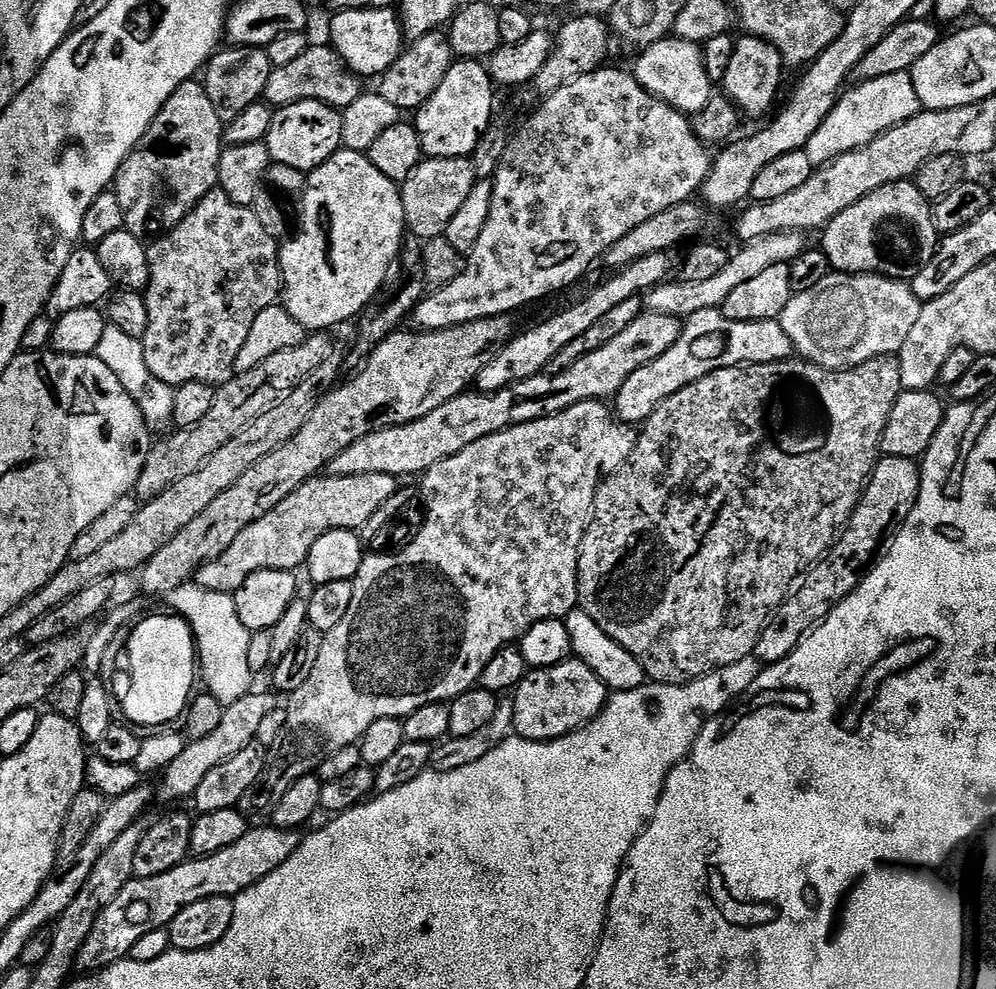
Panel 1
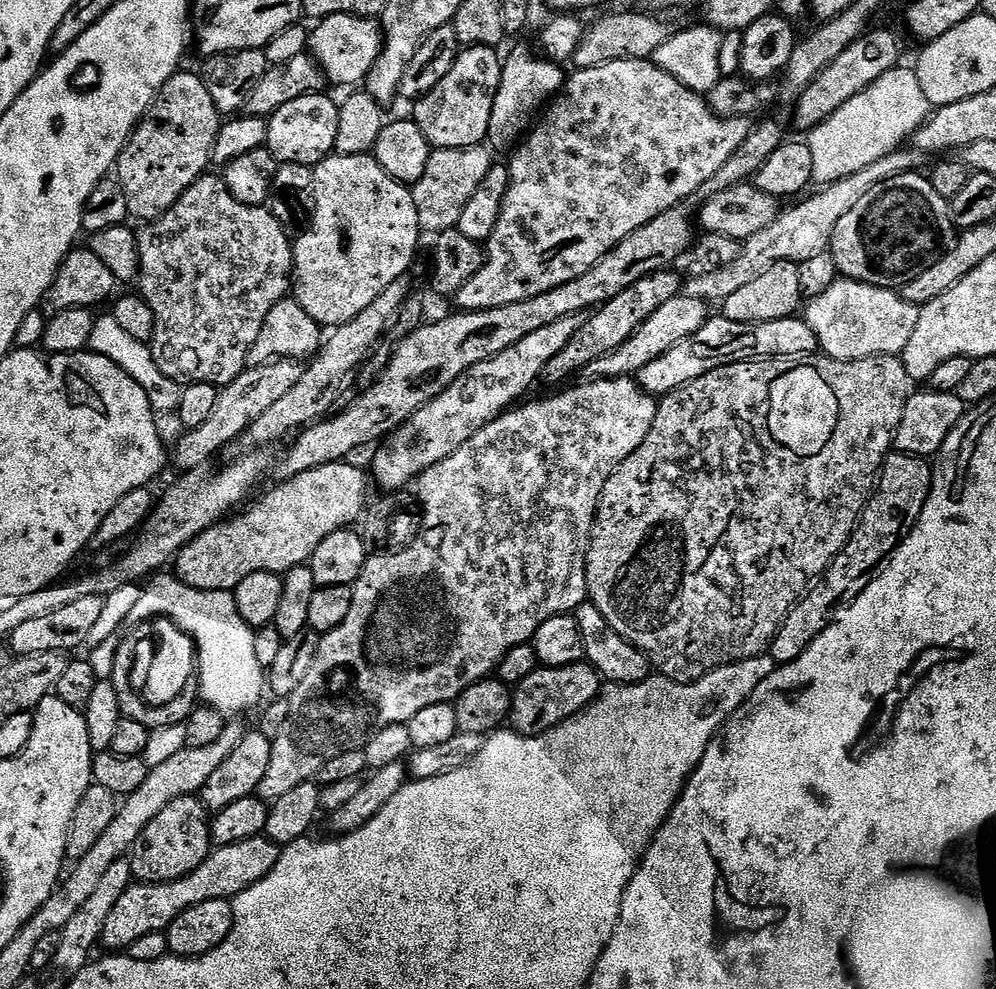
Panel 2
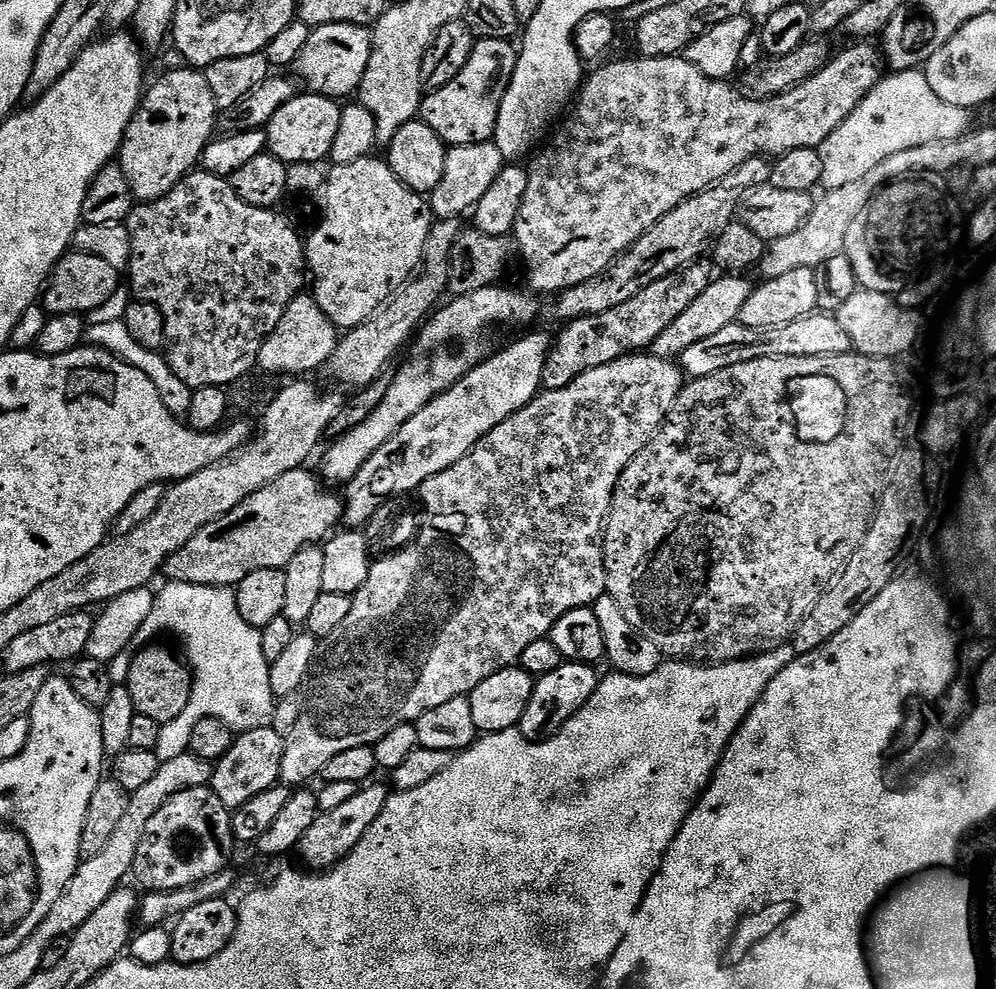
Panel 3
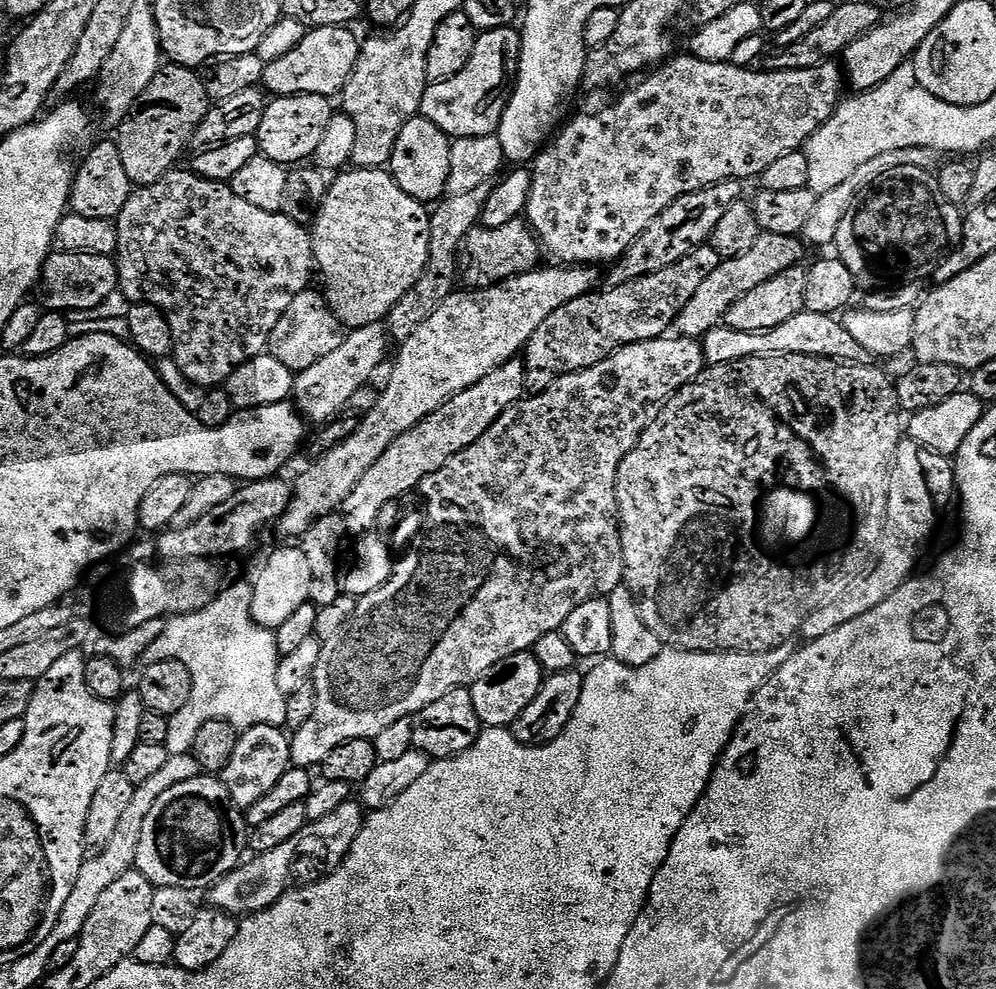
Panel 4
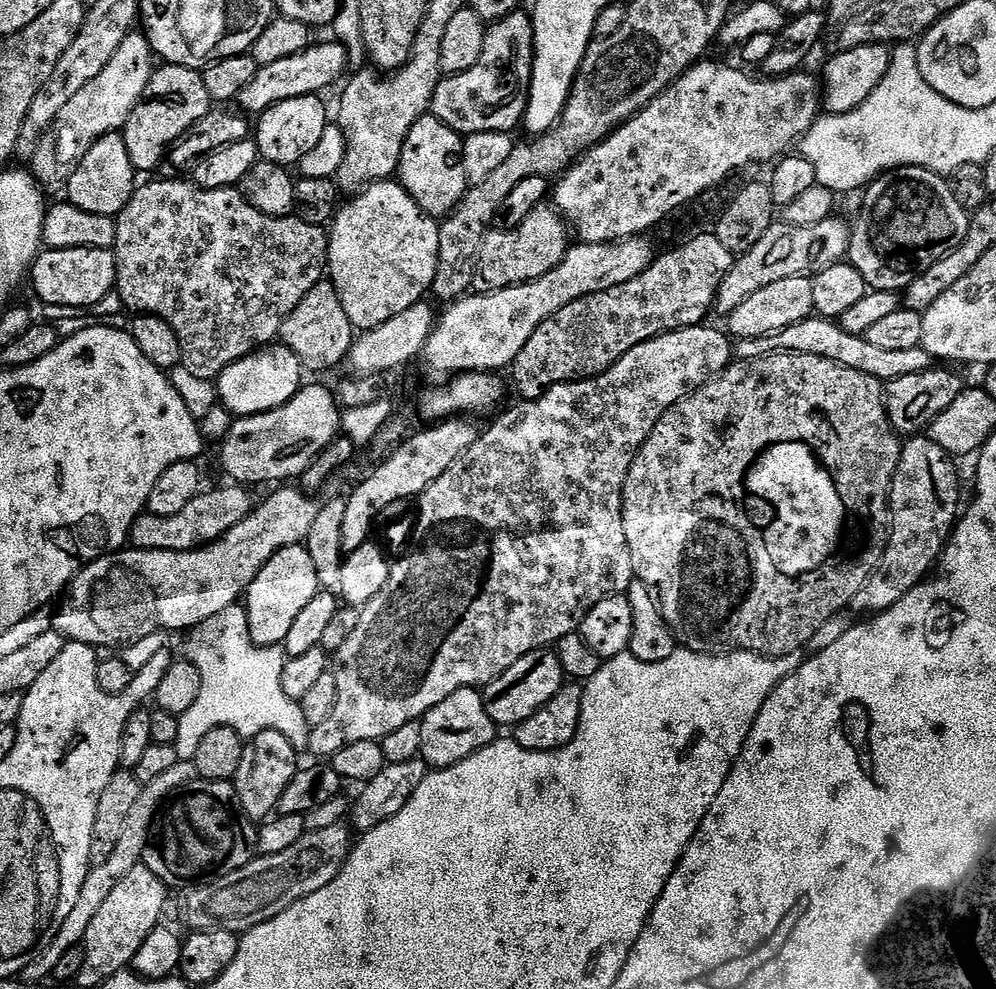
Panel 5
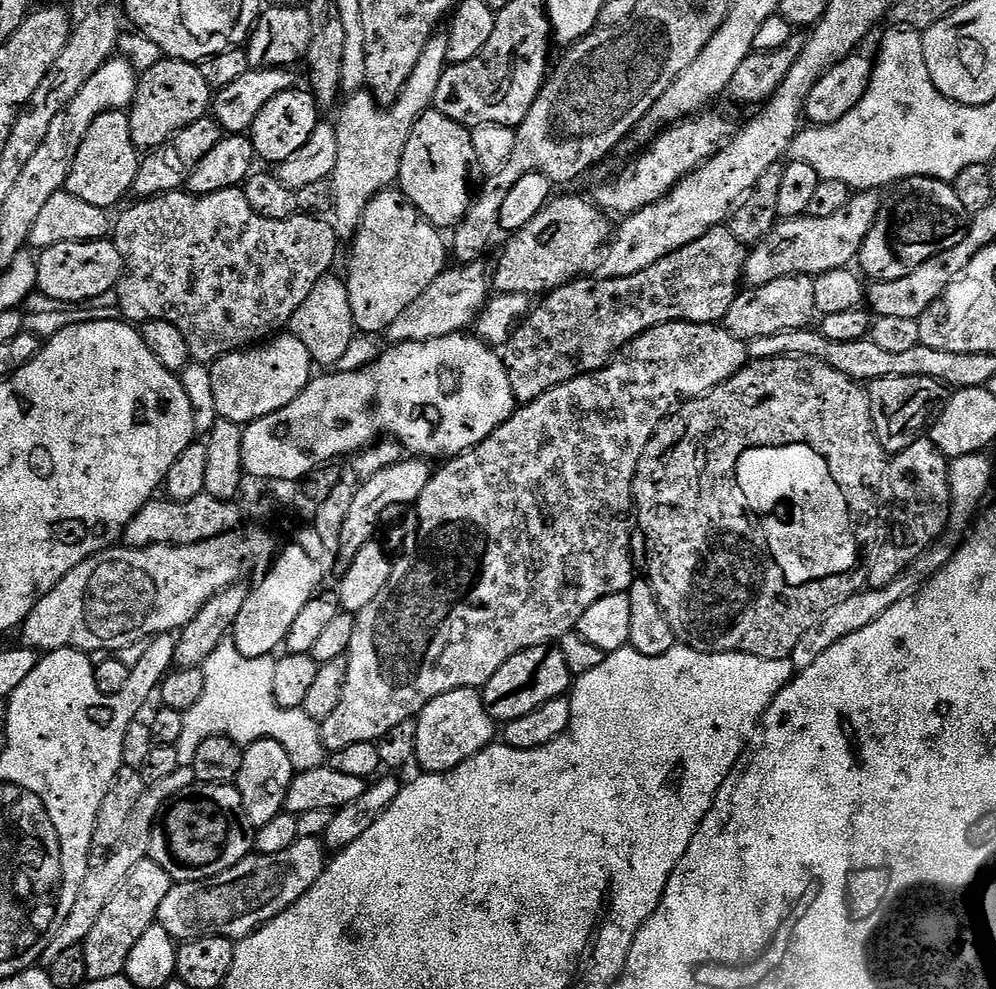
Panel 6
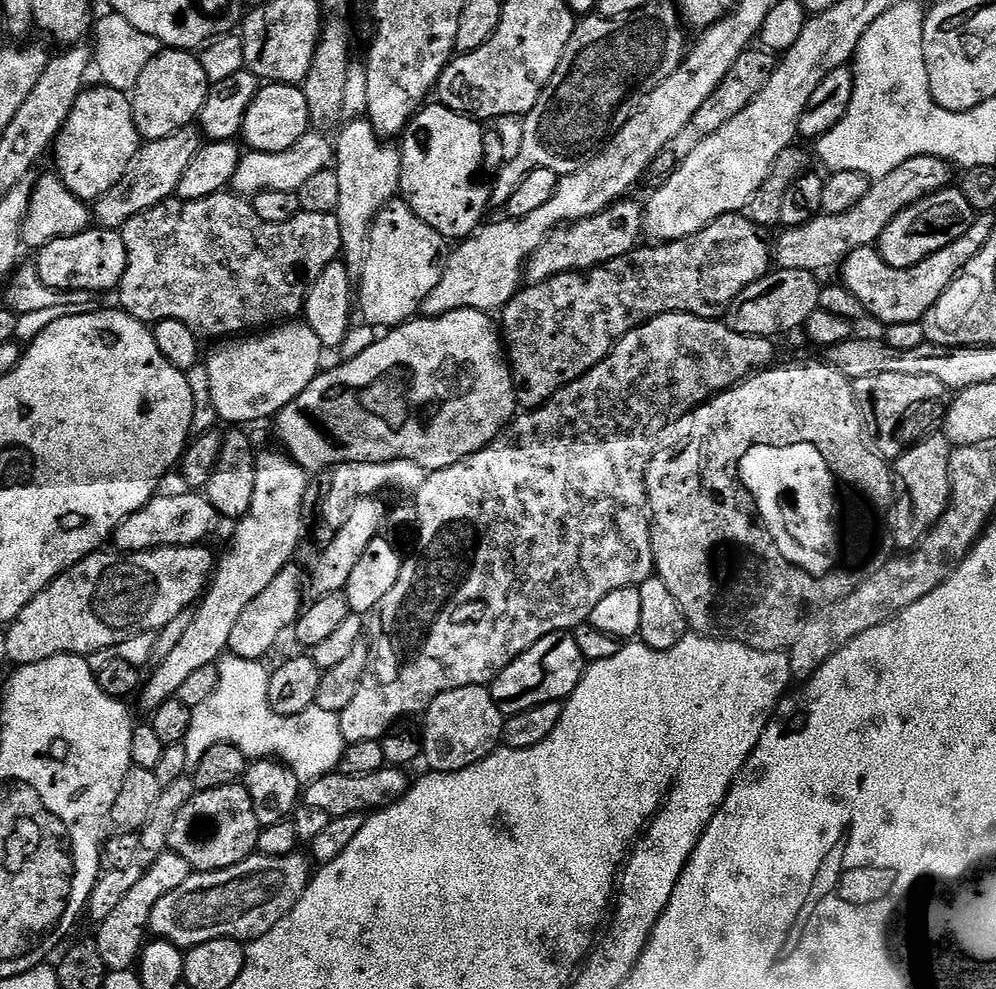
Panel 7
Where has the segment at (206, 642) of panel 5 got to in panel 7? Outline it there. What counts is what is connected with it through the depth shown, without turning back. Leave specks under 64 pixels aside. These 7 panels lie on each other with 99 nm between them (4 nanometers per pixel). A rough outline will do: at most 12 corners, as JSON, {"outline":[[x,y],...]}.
{"outline":[[231,654],[192,709],[189,769],[217,746],[279,758],[304,782],[339,769],[339,715],[280,716],[270,672]]}

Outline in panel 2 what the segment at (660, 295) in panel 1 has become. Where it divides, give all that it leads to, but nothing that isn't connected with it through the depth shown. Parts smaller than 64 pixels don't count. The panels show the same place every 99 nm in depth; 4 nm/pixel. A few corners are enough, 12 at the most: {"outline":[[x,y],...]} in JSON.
{"outline":[[897,150],[821,187],[743,241],[730,266],[683,295],[723,302],[772,264],[831,249],[834,226],[921,153]]}

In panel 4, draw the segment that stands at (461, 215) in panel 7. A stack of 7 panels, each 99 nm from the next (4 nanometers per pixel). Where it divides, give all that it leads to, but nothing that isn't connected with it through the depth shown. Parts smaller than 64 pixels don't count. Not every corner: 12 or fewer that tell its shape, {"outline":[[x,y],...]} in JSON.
{"outline":[[419,114],[394,142],[390,171],[428,206],[447,193],[452,143]]}

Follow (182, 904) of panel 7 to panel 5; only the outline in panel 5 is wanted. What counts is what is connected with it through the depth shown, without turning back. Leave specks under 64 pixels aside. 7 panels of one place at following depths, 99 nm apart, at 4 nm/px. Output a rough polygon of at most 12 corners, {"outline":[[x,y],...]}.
{"outline":[[347,827],[193,887],[193,931],[243,934],[334,882]]}

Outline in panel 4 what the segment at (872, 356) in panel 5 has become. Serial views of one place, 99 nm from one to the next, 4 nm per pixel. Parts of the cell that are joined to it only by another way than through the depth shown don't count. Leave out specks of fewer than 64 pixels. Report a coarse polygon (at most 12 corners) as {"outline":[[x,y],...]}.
{"outline":[[807,310],[765,332],[702,337],[709,365],[751,356],[870,356],[843,319]]}

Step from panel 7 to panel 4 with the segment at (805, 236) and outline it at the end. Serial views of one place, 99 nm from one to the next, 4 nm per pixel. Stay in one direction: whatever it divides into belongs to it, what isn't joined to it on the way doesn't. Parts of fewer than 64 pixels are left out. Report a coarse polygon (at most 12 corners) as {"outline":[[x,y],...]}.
{"outline":[[761,232],[720,261],[674,325],[684,338],[721,327],[754,286],[797,267],[805,245]]}

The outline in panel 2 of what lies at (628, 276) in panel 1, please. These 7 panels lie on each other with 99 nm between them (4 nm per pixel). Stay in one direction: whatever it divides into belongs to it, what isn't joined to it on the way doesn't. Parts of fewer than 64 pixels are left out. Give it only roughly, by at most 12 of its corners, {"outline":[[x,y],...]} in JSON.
{"outline":[[583,315],[478,362],[375,449],[411,485],[538,384]]}

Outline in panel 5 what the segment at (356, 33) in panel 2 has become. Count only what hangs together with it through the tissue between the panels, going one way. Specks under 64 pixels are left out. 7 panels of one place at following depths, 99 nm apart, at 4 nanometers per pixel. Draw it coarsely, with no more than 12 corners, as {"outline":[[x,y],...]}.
{"outline":[[339,42],[313,43],[260,65],[238,101],[245,113],[324,94],[349,67]]}

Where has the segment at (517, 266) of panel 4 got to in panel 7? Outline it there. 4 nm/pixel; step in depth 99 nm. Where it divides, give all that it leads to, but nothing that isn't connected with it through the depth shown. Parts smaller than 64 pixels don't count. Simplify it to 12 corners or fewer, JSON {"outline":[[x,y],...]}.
{"outline":[[616,202],[557,226],[526,265],[529,285],[587,272],[637,247]]}

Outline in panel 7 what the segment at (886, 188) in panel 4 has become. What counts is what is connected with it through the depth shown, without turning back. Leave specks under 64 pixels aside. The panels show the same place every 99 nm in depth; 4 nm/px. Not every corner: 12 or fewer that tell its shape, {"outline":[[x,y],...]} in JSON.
{"outline":[[959,187],[886,226],[879,259],[913,268],[958,242],[977,215]]}

